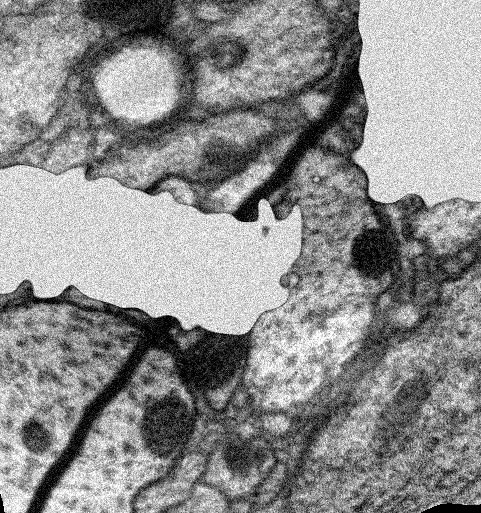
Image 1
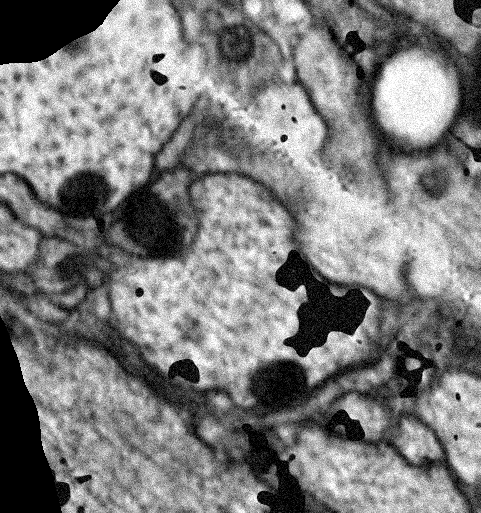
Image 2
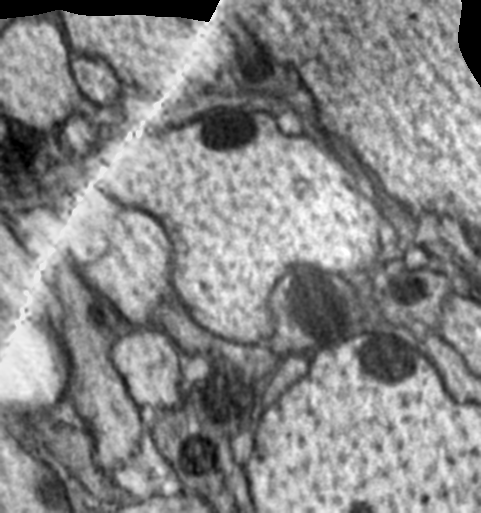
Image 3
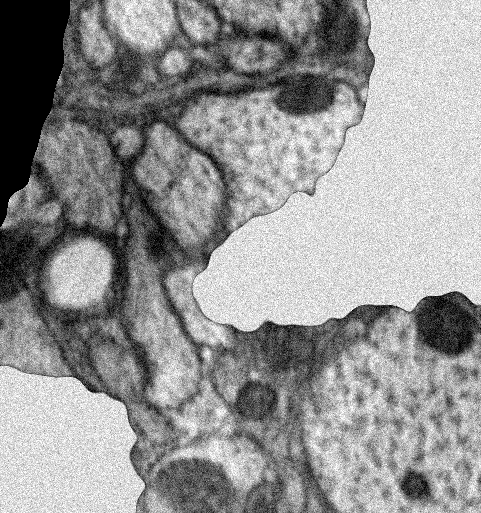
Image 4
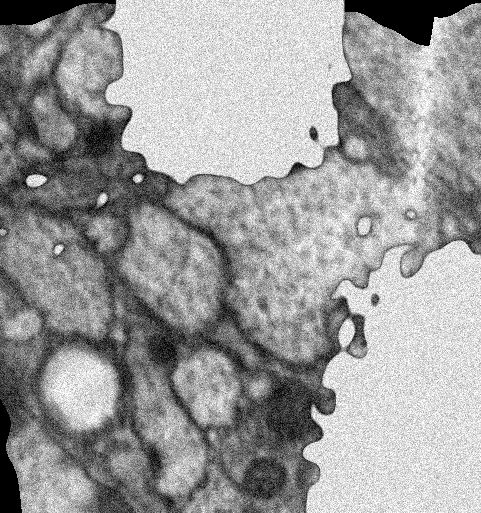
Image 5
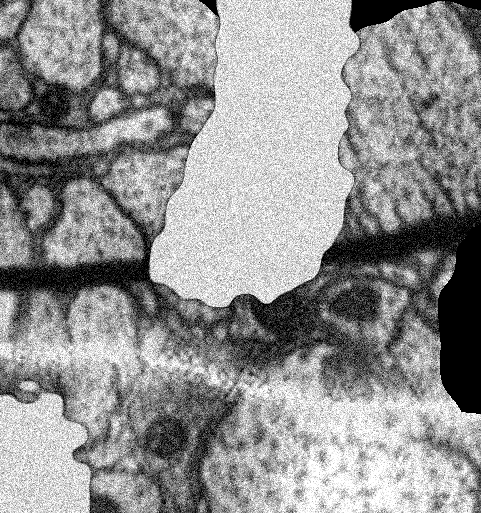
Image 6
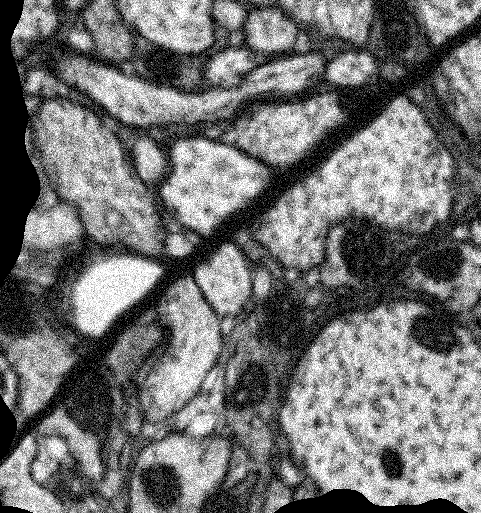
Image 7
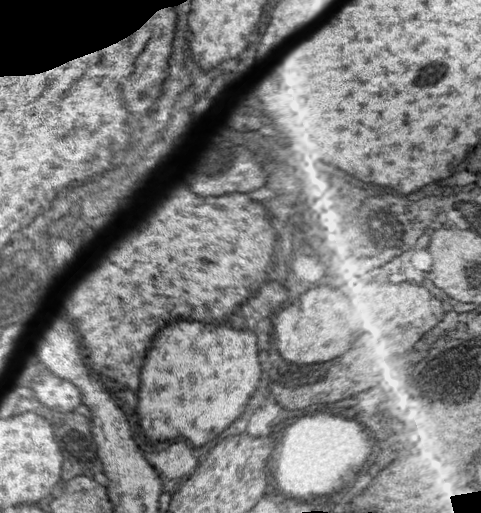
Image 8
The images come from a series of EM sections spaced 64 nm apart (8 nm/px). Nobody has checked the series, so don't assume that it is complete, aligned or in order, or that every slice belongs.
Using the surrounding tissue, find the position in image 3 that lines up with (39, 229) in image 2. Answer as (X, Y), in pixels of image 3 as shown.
(441, 338)

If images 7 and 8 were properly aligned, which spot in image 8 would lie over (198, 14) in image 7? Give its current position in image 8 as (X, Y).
(15, 423)

